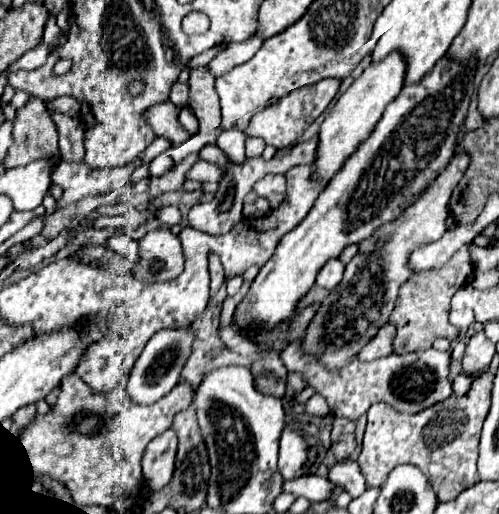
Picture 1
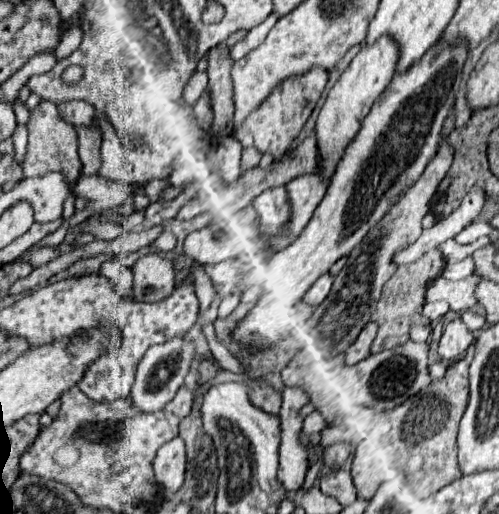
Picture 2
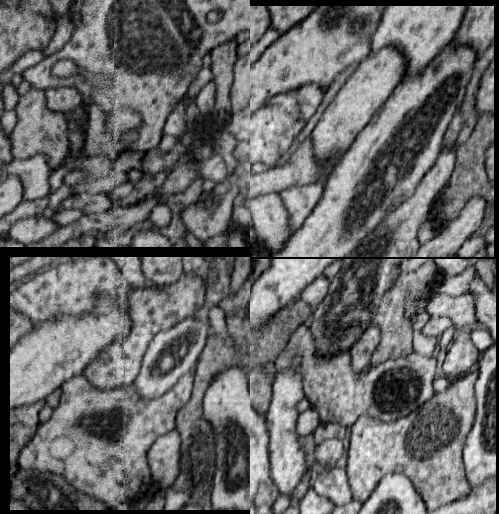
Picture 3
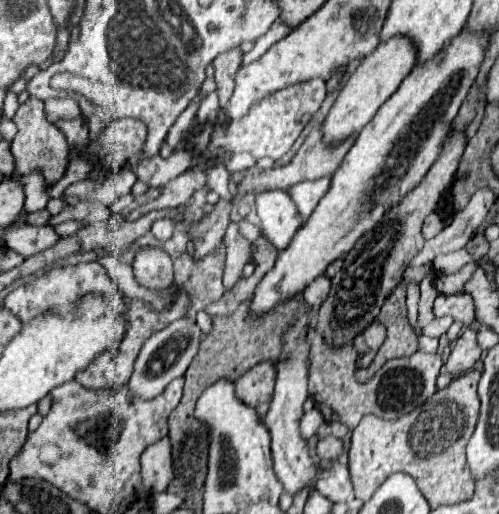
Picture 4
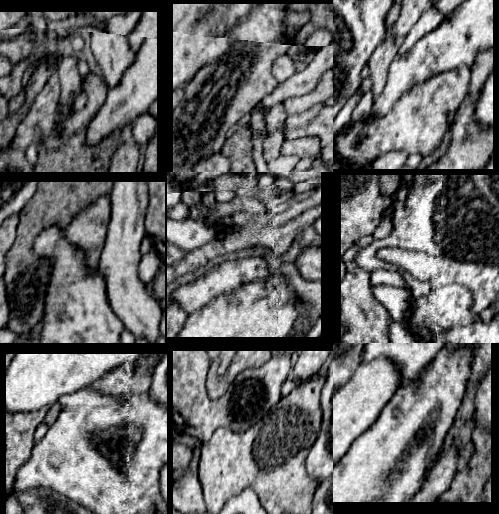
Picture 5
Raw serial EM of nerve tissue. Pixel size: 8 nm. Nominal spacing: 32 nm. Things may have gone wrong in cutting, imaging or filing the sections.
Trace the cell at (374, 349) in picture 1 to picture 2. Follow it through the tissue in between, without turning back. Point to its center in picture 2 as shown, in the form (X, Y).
(360, 351)

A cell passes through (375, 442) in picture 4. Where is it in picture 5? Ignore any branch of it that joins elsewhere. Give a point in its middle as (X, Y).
(272, 457)

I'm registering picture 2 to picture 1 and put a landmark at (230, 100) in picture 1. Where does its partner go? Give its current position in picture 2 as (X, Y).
(243, 88)

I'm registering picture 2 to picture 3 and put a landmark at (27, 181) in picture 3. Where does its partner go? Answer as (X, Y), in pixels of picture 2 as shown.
(39, 204)

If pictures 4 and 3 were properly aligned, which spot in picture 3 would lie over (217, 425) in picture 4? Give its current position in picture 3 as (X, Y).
(227, 420)

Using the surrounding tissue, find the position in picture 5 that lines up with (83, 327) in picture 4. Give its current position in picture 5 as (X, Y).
(249, 320)

